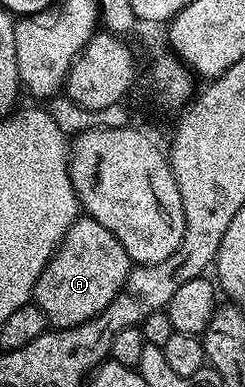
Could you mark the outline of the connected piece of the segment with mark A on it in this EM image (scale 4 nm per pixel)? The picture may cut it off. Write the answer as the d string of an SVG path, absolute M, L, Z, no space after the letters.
M83 215L64 234L58 249L40 274L34 287L33 303L44 310L51 329L75 328L100 314L124 286L132 267L129 254L120 246L112 230L104 230L100 222Z

